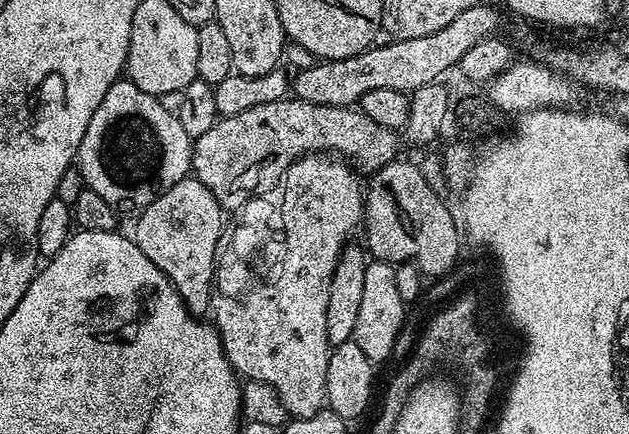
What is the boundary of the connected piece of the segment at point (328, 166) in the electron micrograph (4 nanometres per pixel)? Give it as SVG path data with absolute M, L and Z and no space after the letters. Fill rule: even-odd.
M308 156L297 159L294 165L287 170L283 182L283 190L287 194L287 224L289 224L289 228L293 228L291 234L295 236L295 238L291 238L291 254L287 254L287 270L283 270L283 278L279 278L279 282L275 282L275 286L267 286L267 290L259 290L259 294L251 294L251 302L247 302L247 306L243 306L243 310L239 310L239 290L235 290L235 286L239 286L239 278L235 278L235 270L231 270L231 266L223 266L223 270L215 270L211 310L213 315L215 314L213 325L219 331L220 340L223 341L223 351L231 361L231 366L236 374L253 382L269 384L269 388L273 388L277 392L277 396L281 396L281 404L285 404L291 418L311 418L324 409L327 400L327 365L331 355L331 346L325 332L325 312L329 308L329 284L333 280L333 268L337 268L341 252L344 246L348 245L350 238L347 237L355 229L360 229L363 220L365 190L362 185L359 187L359 181L361 181L360 175L353 172L352 167L346 161L336 160L331 156Z

